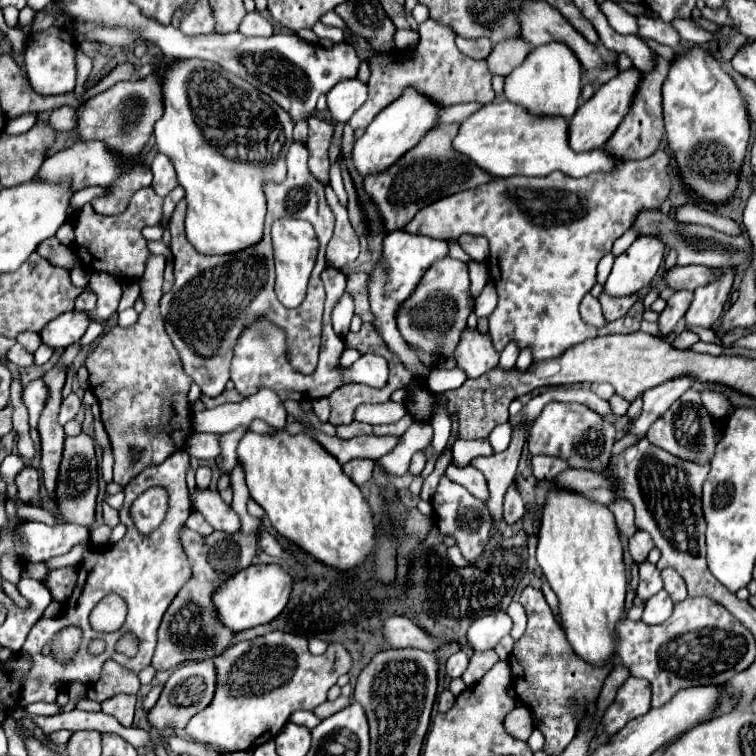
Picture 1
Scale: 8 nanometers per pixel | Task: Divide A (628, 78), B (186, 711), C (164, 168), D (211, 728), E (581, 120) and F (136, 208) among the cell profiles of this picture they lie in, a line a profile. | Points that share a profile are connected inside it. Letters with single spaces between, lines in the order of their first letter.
A E
B
C
D
F

